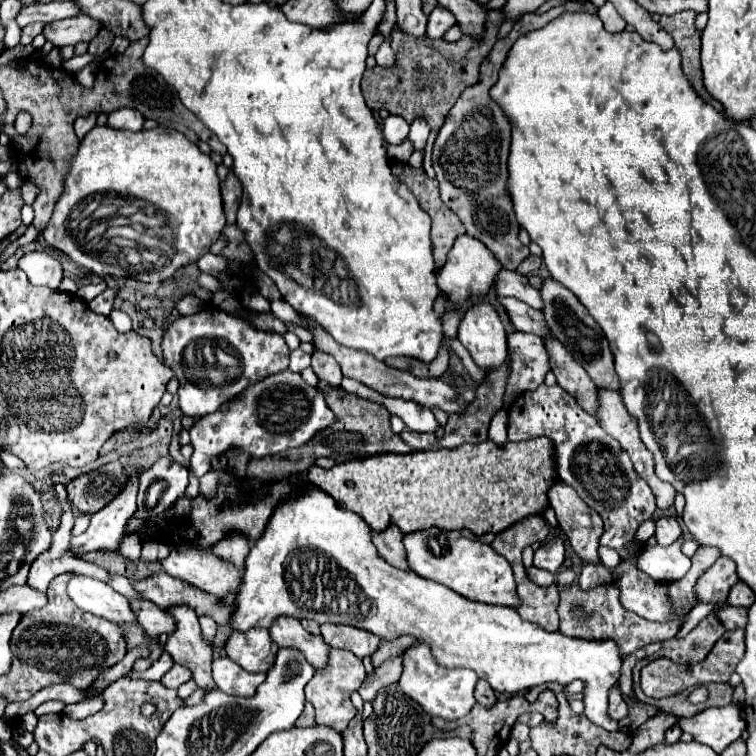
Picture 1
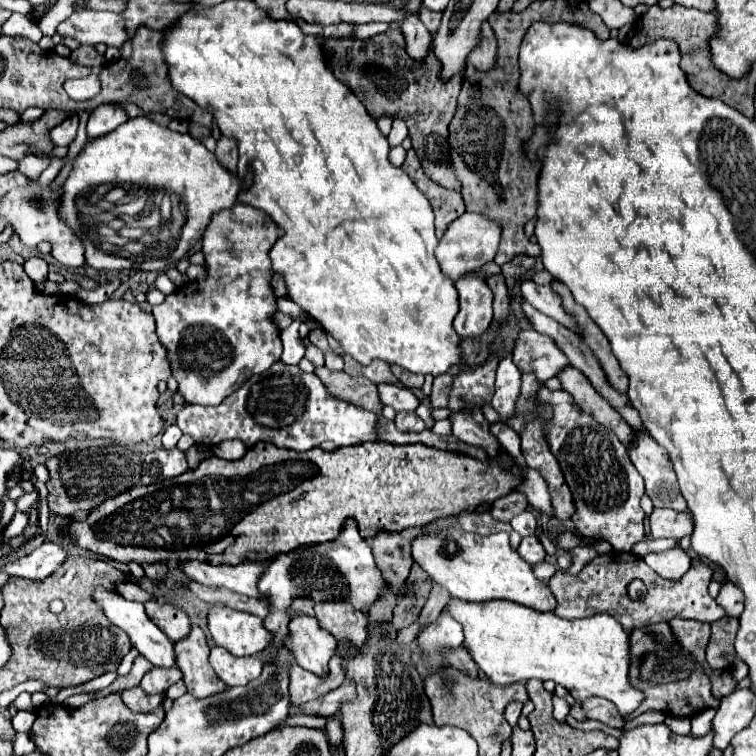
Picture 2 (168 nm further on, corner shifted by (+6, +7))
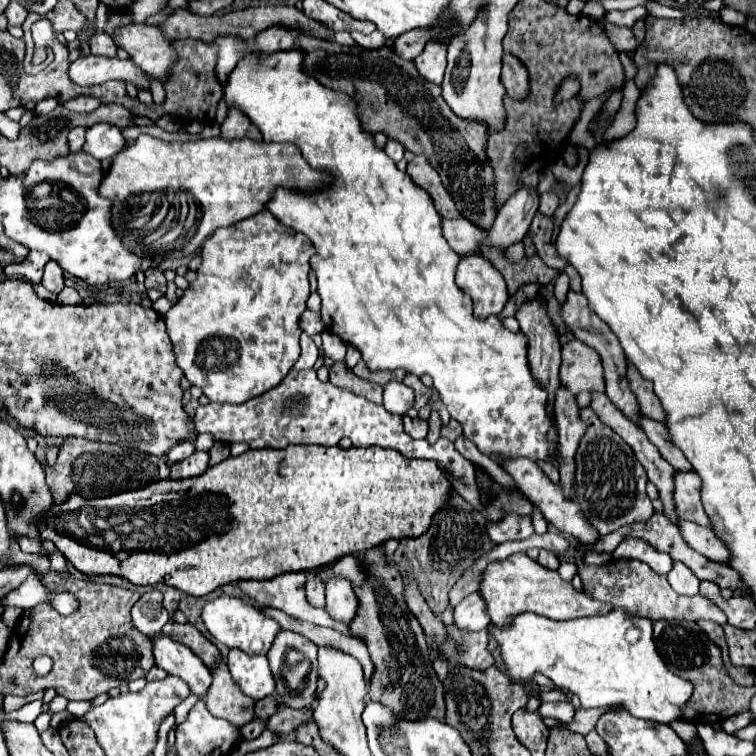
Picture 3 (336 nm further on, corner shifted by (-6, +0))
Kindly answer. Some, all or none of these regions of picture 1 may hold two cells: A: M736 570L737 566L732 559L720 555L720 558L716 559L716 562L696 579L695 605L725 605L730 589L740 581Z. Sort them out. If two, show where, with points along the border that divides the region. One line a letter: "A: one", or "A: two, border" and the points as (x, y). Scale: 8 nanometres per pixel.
A: one

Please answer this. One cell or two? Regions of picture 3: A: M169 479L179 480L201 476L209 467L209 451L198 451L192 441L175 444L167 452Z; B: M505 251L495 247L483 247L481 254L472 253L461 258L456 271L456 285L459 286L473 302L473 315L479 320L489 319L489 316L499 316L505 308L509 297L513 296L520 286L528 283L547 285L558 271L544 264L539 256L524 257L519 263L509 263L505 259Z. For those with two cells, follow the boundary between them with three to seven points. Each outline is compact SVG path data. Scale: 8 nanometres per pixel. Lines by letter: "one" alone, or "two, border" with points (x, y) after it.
A: two, border (197, 449), (190, 455), (173, 461), (170, 464)
B: two, border (480, 255), (503, 277), (509, 296)

